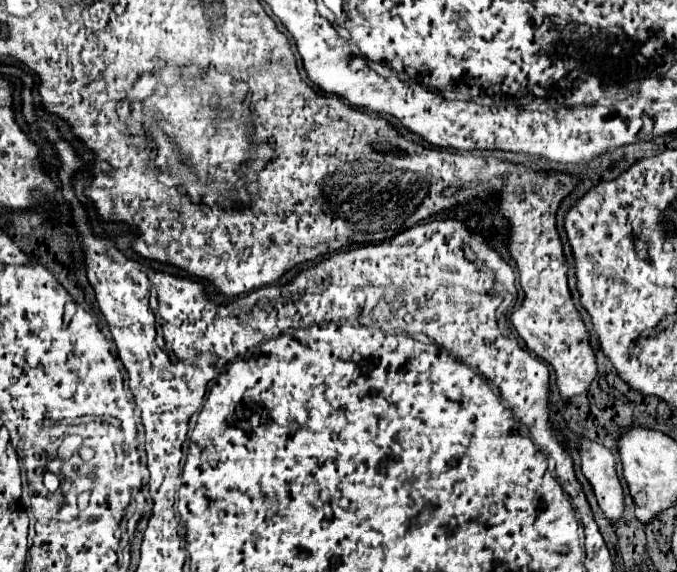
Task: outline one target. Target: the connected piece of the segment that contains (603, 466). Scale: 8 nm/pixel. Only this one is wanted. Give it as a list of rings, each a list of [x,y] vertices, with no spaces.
[[[586,437],[578,439],[578,453],[582,457],[582,473],[590,481],[600,509],[612,521],[612,525],[616,525],[624,505],[622,485],[616,477],[614,455],[604,445],[590,441]]]

